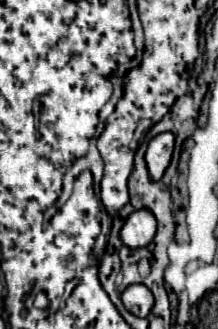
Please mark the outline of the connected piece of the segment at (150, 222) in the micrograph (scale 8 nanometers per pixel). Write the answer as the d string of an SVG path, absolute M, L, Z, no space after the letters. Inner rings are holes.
M140 209L128 215L120 231L120 237L124 245L128 245L130 249L138 249L148 245L154 239L154 233L156 233L156 217L148 209Z

